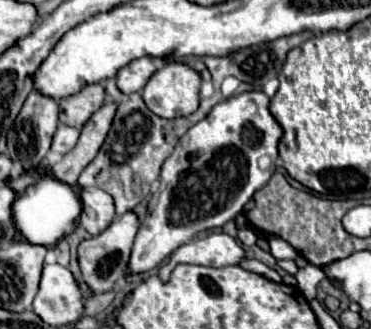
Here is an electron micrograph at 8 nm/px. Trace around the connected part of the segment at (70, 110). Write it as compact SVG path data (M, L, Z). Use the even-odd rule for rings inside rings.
M88 84L78 94L60 100L62 106L62 122L74 128L82 128L84 122L104 104L106 90L100 84Z

